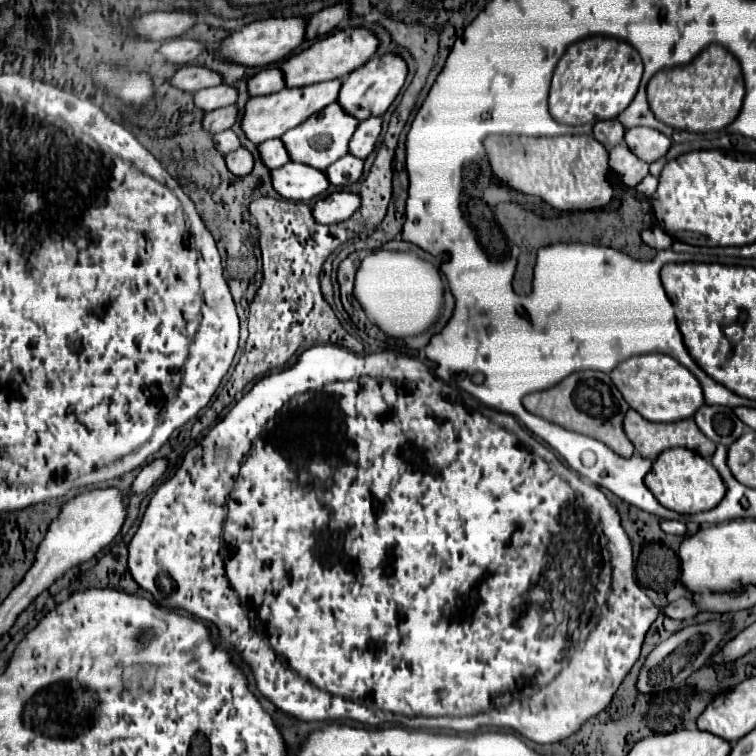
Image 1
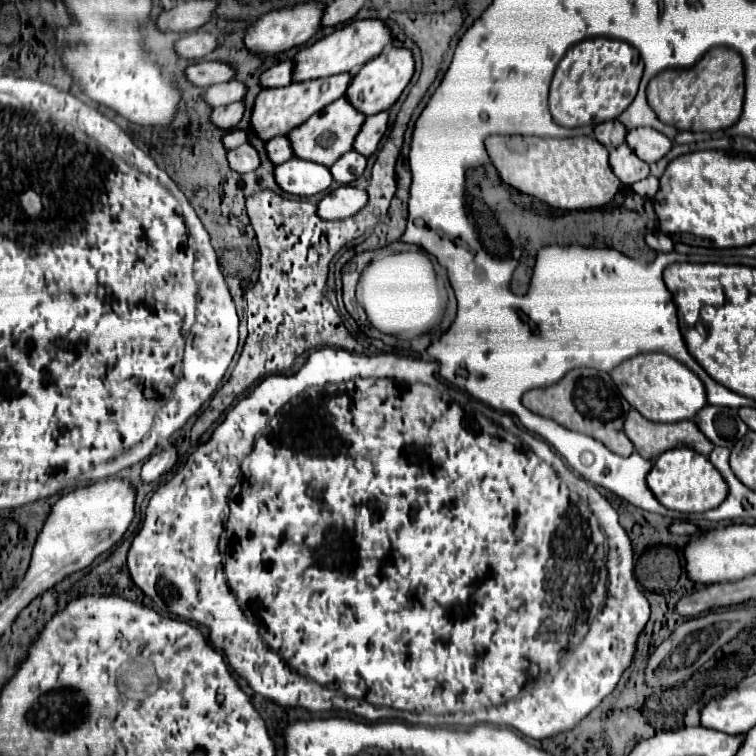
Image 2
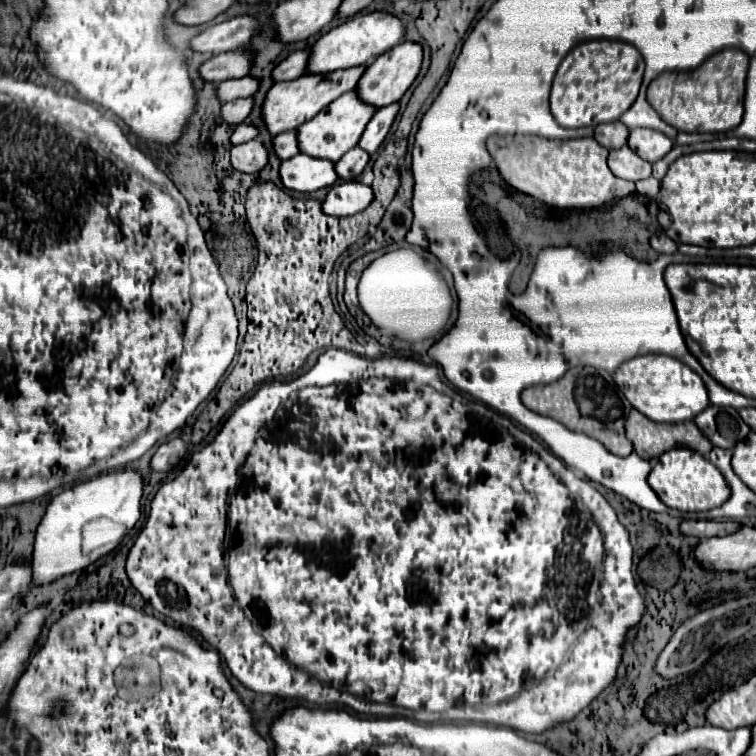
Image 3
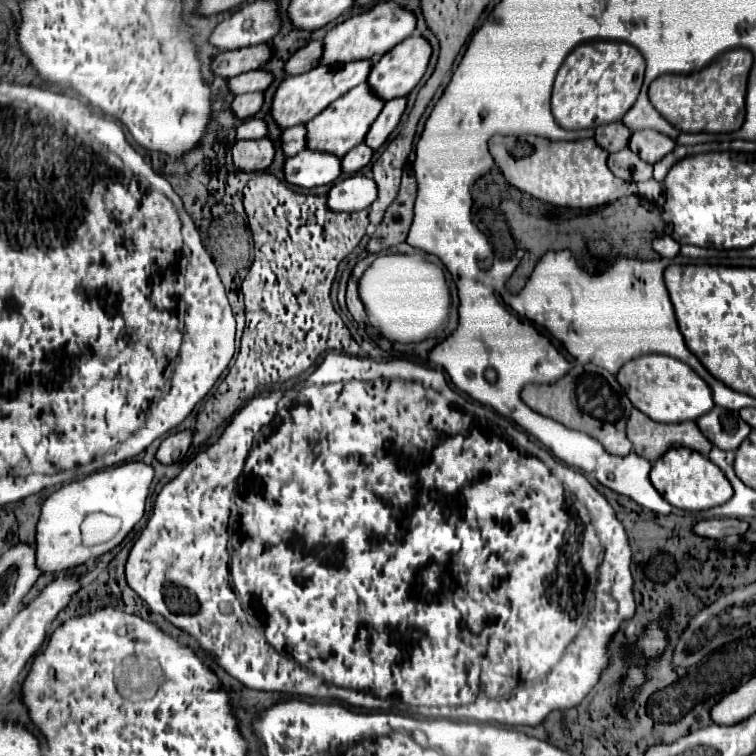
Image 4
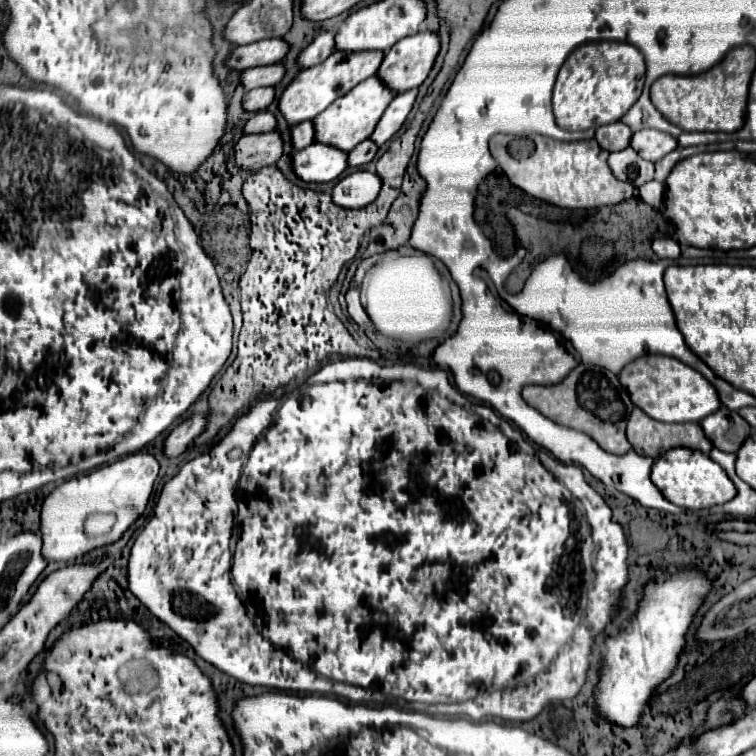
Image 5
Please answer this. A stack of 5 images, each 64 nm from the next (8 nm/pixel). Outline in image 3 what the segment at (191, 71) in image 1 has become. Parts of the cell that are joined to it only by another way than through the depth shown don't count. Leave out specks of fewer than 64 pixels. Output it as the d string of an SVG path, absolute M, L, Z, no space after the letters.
M224 52L218 56L212 56L206 60L200 68L198 74L206 82L222 82L228 78L240 78L246 76L250 70L250 54L248 52Z

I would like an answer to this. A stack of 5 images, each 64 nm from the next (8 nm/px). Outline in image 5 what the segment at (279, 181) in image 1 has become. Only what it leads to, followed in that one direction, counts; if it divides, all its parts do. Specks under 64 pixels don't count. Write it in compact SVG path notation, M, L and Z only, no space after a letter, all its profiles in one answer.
M312 144L298 150L292 158L292 172L302 182L330 182L336 180L346 170L348 154L324 144Z

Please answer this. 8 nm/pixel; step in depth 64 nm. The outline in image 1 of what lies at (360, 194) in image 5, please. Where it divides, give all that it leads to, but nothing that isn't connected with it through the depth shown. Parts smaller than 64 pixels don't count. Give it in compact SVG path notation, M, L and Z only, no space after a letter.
M336 190L312 204L312 216L318 224L338 224L348 220L360 206L360 196Z

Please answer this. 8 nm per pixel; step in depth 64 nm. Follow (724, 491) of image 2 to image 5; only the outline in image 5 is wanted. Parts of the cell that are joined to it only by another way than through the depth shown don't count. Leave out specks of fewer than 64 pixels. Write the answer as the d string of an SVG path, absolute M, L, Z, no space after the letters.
M672 448L662 454L652 466L652 482L672 504L688 510L718 506L736 496L736 488L720 464L710 460L710 456L690 448Z

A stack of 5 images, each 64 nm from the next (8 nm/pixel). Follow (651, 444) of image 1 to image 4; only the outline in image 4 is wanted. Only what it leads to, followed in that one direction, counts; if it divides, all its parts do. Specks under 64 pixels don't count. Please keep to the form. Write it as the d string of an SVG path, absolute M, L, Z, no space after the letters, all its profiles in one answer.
M632 410L628 418L628 440L634 446L634 452L642 458L656 462L666 450L674 446L684 446L708 456L712 444L698 430L696 422L680 422L680 424L660 424L650 420L640 410Z

